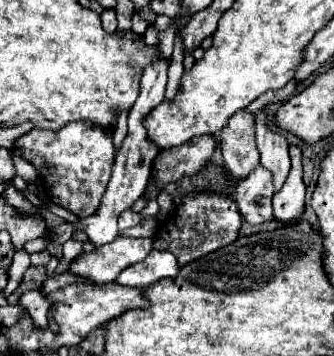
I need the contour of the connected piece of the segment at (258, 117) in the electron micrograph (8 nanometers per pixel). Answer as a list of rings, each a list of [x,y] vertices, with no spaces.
[[[265,112],[255,114],[255,134],[257,134],[257,148],[261,154],[261,164],[271,170],[275,192],[281,190],[289,170],[291,170],[291,158],[289,158],[289,146],[285,136],[271,128]]]

